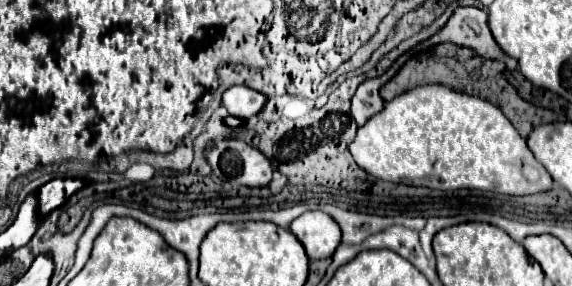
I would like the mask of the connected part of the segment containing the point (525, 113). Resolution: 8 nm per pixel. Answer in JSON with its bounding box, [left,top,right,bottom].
[380,43,552,137]

